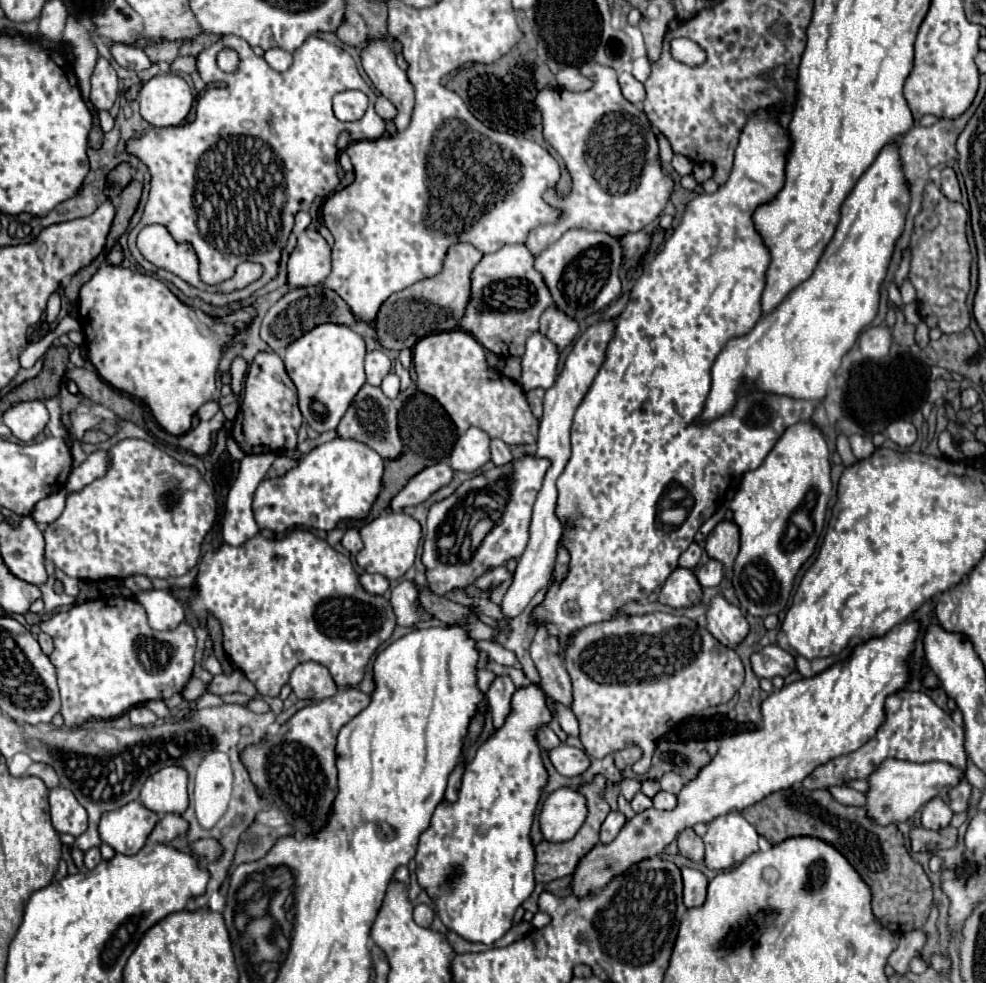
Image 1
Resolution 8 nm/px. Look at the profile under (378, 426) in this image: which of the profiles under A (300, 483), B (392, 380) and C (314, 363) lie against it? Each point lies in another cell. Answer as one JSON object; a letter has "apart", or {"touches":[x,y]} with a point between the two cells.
{"A":{"touches":[363,444]},"B":{"touches":[387,395]},"C":{"touches":[348,407]}}

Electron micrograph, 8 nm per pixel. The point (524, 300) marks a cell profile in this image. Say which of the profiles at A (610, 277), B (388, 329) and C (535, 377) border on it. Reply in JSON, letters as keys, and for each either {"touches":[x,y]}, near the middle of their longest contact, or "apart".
{"A":{"touches":[543,279]},"B":{"touches":[470,292]},"C":{"touches":[526,340]}}

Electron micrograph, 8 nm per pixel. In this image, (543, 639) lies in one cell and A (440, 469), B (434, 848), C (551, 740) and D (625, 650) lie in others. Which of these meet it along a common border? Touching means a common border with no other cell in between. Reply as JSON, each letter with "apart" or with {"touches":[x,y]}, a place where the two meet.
{"A":"apart","B":{"touches":[544,691]},"C":"apart","D":{"touches":[568,674]}}

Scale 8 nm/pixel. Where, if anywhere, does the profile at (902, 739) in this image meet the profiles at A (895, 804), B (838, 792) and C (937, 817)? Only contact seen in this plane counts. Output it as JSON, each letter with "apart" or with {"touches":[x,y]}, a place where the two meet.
{"A":{"touches":[915,762]},"B":{"touches":[835,784]},"C":"apart"}

